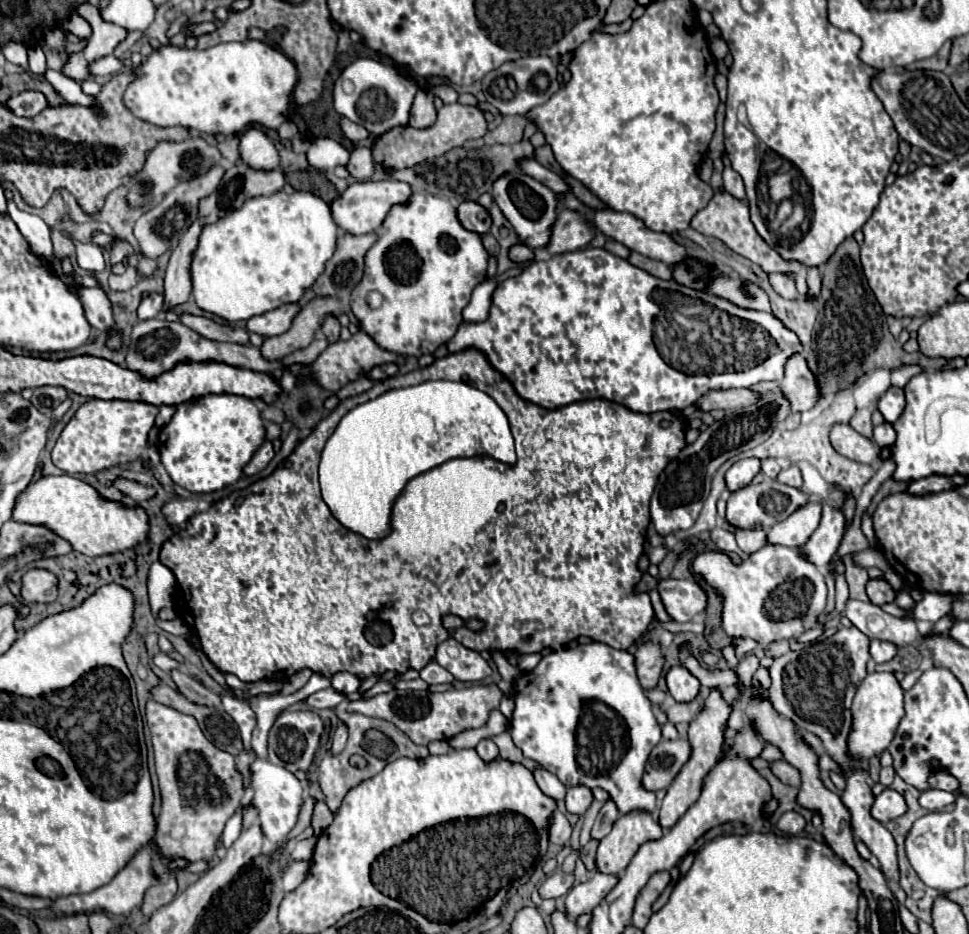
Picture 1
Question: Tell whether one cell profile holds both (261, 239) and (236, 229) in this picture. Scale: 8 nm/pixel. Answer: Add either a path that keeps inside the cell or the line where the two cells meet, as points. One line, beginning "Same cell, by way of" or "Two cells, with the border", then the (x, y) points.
Same cell, by way of (248, 242)

